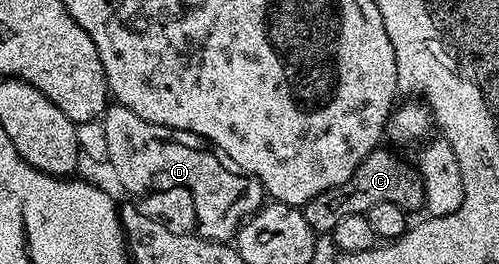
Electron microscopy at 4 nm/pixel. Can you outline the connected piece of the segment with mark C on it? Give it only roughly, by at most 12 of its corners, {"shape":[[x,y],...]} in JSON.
{"shape":[[372,150],[351,180],[303,207],[314,234],[374,204],[424,207],[421,174]]}

